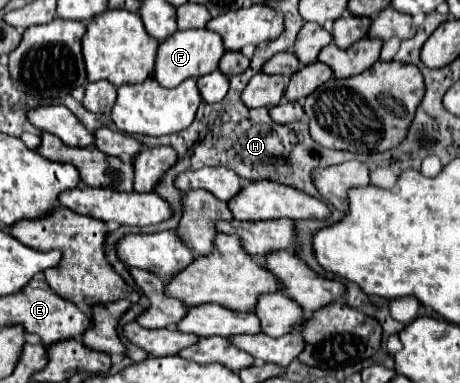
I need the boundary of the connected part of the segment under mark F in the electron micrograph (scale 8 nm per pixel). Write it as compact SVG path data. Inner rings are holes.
M200 28L200 30L178 30L170 38L166 38L160 44L160 48L158 48L154 78L164 88L176 88L186 78L200 78L204 74L210 74L210 72L218 70L218 62L220 62L220 58L222 58L224 52L226 50L224 50L222 38L216 32L208 30L208 28Z

